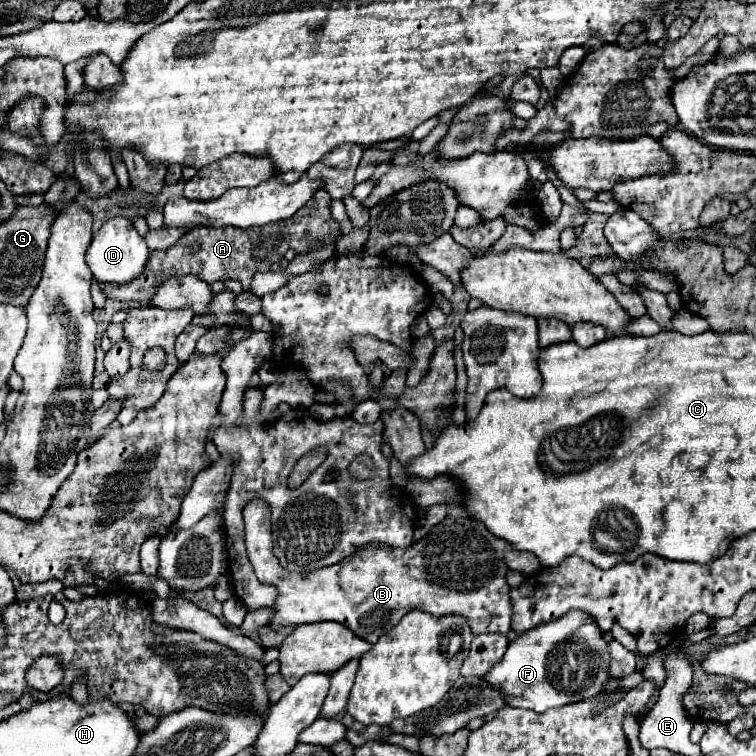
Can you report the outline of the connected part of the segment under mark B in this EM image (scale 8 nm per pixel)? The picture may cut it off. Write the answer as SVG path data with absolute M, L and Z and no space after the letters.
M252 499L244 507L244 523L246 551L256 577L278 589L276 615L270 621L276 629L284 625L336 621L374 645L406 613L426 611L434 617L462 615L474 635L512 633L512 601L506 581L510 569L504 561L510 545L492 535L482 521L470 517L464 507L450 505L446 519L406 549L364 547L338 565L310 573L288 573L276 561L272 553L270 507L262 499Z

